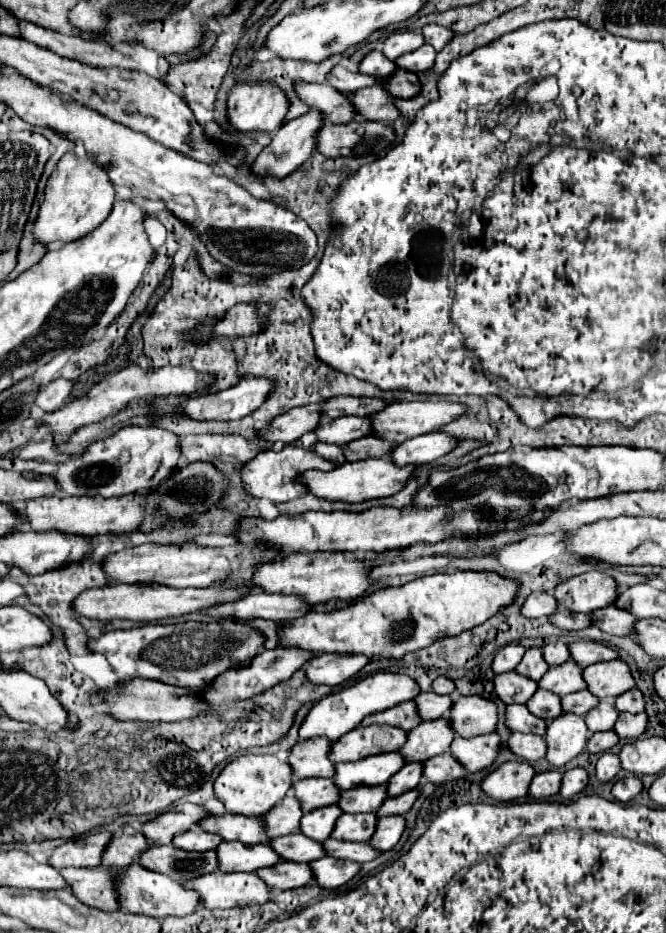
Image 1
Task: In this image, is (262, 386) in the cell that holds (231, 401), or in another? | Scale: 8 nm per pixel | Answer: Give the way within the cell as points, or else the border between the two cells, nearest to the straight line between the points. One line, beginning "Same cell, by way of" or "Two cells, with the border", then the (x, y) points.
Same cell, by way of (246, 390)

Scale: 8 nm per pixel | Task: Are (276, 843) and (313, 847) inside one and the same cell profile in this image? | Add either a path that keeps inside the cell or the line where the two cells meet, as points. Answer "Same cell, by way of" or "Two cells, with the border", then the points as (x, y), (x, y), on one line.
Same cell, by way of (285, 850)

